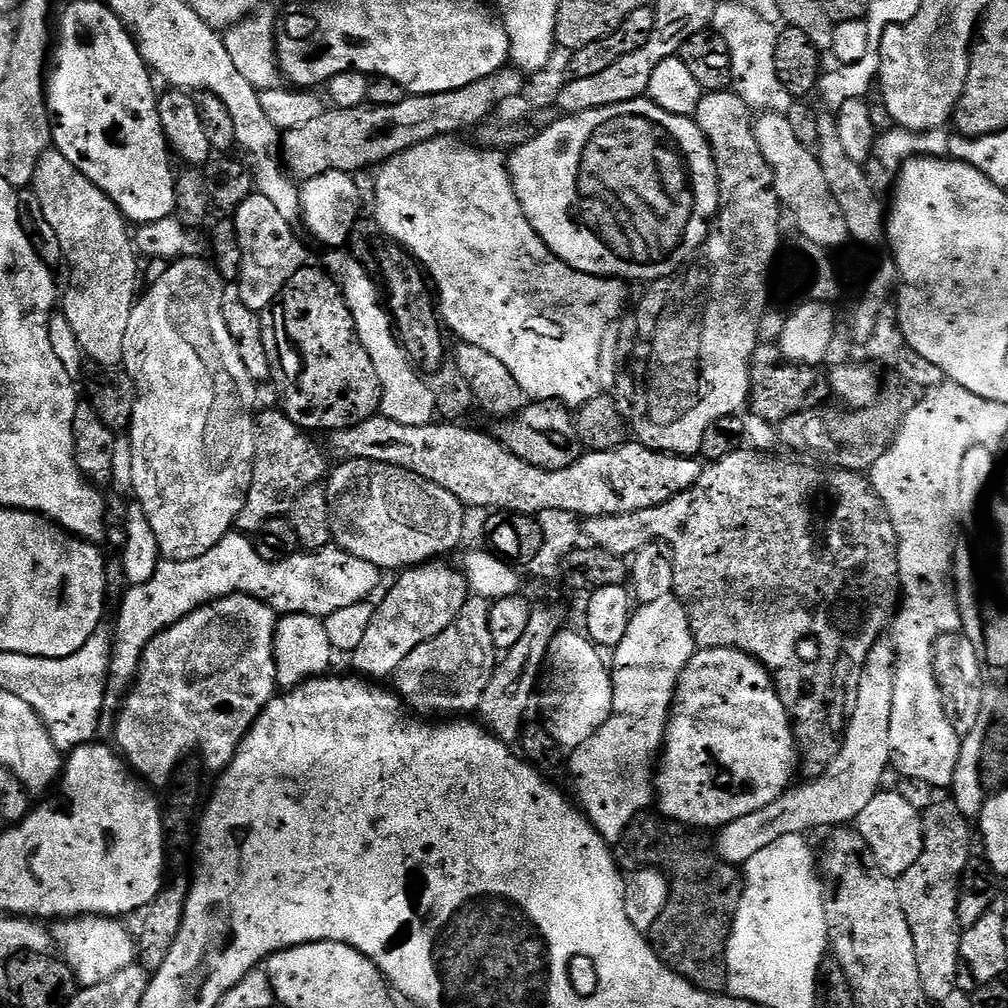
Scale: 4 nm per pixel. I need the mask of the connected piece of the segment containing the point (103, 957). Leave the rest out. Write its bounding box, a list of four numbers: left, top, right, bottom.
[52,916,138,988]

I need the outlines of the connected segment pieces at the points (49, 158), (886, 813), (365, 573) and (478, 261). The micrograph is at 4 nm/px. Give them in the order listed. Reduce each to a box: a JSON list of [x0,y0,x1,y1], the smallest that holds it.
[[30,152,138,370],[854,790,921,878],[100,530,381,733],[376,136,625,406]]

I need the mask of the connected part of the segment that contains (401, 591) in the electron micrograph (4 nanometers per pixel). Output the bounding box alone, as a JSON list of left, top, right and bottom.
[350,562,470,682]

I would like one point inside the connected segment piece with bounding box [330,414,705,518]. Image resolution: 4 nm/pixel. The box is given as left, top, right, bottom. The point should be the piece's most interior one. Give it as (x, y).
(476, 468)

